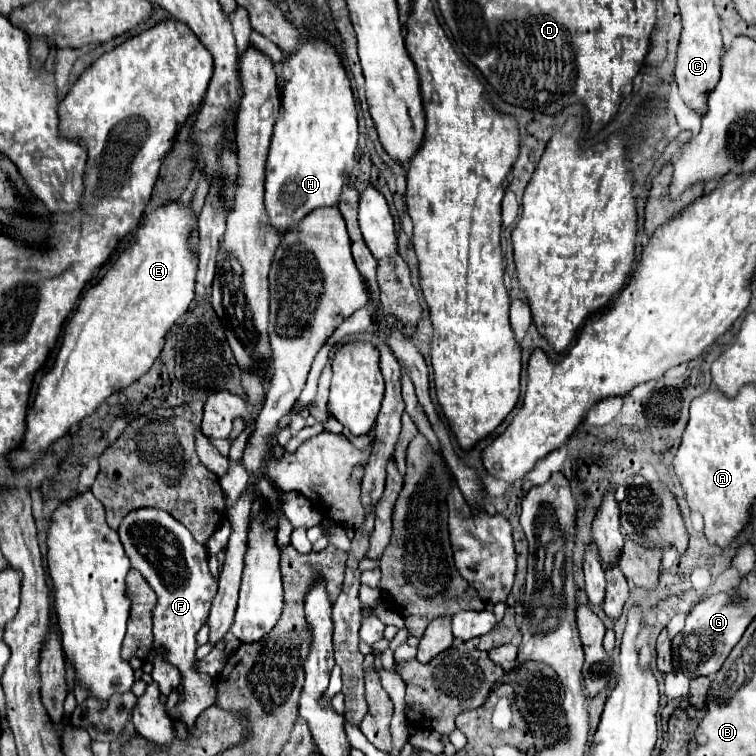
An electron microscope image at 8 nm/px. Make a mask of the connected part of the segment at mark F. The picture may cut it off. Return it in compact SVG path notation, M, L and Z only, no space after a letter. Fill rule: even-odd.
M139 508L129 512L117 532L125 554L131 560L131 566L145 576L159 598L153 618L155 640L145 660L155 662L157 656L163 656L163 660L181 670L185 702L179 702L169 716L173 720L181 718L185 724L193 726L197 716L217 700L217 684L214 679L193 670L193 652L197 650L195 634L207 622L211 600L217 592L217 582L207 568L205 546L199 544L191 532L179 524L179 520L157 508Z

